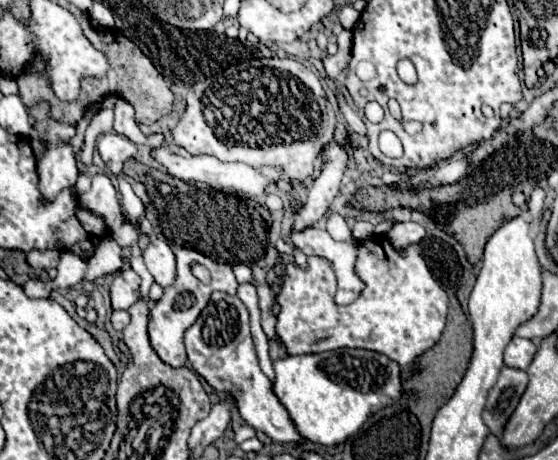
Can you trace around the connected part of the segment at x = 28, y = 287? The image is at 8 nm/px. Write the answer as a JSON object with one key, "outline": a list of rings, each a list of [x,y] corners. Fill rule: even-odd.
{"outline":[[[30,279],[30,281],[22,283],[22,289],[24,289],[24,293],[26,293],[28,297],[50,297],[50,289],[52,289],[52,285],[50,285],[50,281],[42,283],[42,281],[34,281],[34,279]]]}

